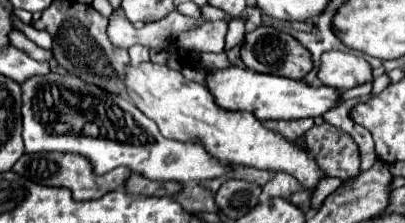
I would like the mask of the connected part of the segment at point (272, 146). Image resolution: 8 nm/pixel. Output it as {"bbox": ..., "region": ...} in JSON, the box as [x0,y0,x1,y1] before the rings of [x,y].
{"bbox":[125,61,323,189],"region":[[[145,61],[137,67],[127,65],[125,89],[135,107],[157,123],[161,135],[177,141],[203,141],[205,149],[219,161],[265,171],[285,171],[297,177],[307,189],[317,187],[319,179],[323,177],[315,159],[301,151],[293,141],[287,141],[279,133],[265,129],[251,113],[233,113],[217,107],[205,85],[187,81],[179,71],[169,69],[167,65],[157,65],[151,61]]]}

